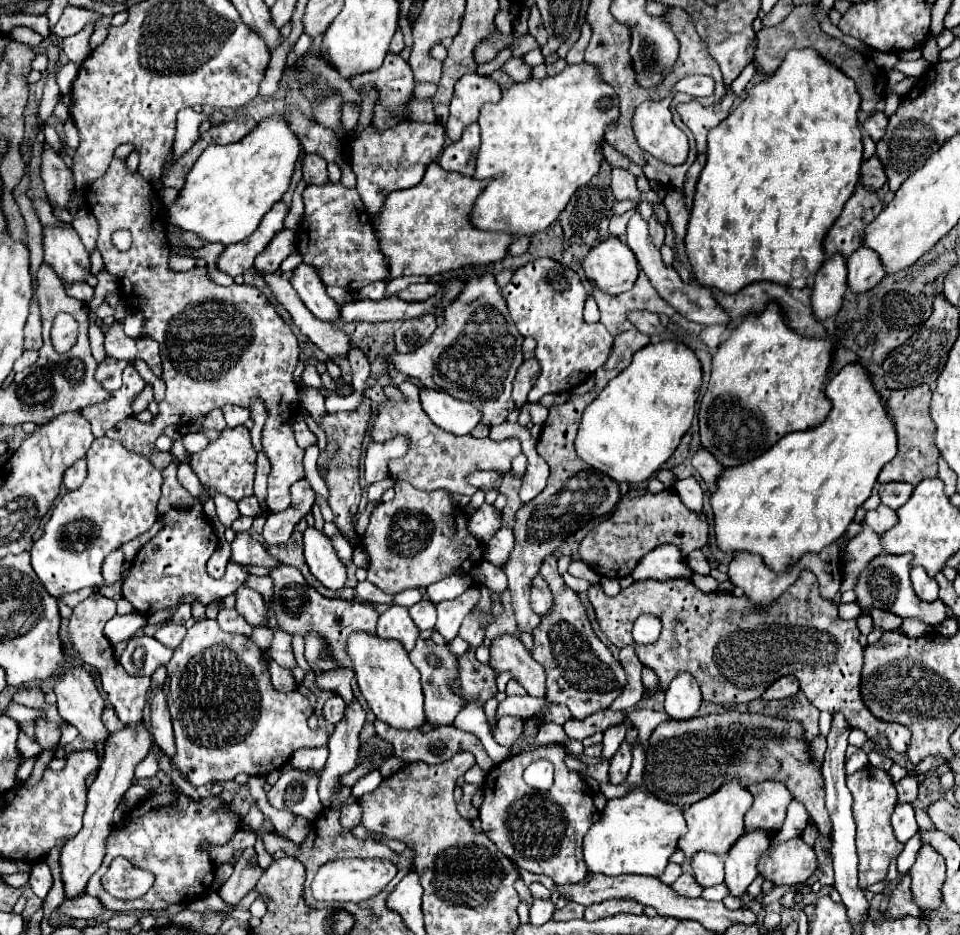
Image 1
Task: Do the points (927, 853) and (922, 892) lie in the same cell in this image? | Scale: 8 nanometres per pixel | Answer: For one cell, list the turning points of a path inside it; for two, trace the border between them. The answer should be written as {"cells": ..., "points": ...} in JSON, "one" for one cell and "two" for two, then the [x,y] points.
{"cells":"one","points":[[923,873]]}

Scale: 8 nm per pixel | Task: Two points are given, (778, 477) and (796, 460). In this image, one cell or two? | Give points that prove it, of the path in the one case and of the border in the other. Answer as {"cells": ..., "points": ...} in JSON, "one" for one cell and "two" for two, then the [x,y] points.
{"cells":"one","points":[[785,474]]}

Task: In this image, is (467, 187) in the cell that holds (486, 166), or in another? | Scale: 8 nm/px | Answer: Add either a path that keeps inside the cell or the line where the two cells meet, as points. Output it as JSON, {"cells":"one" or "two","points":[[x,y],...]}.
{"cells":"two","points":[[474,176],[475,179],[487,181],[487,186],[482,190],[475,203],[475,207],[473,207],[471,222],[479,229],[510,233],[512,236]]}

